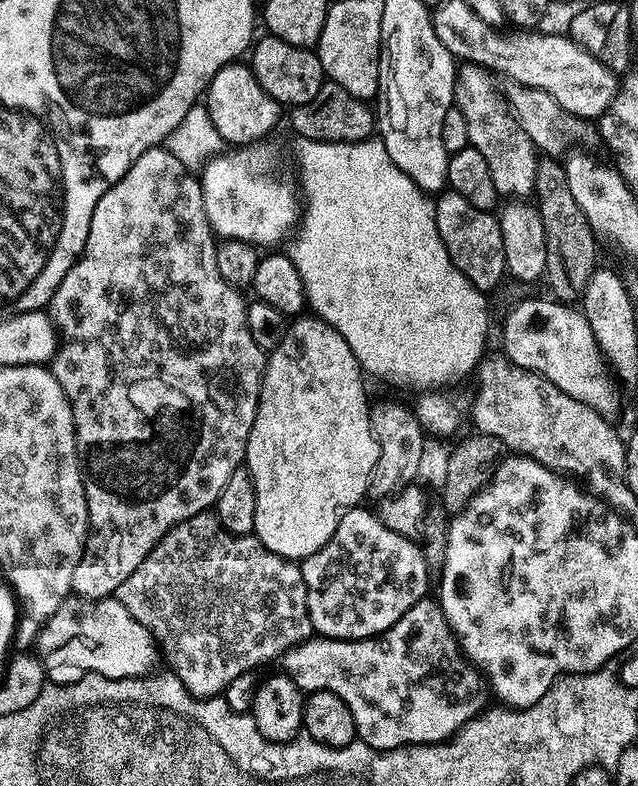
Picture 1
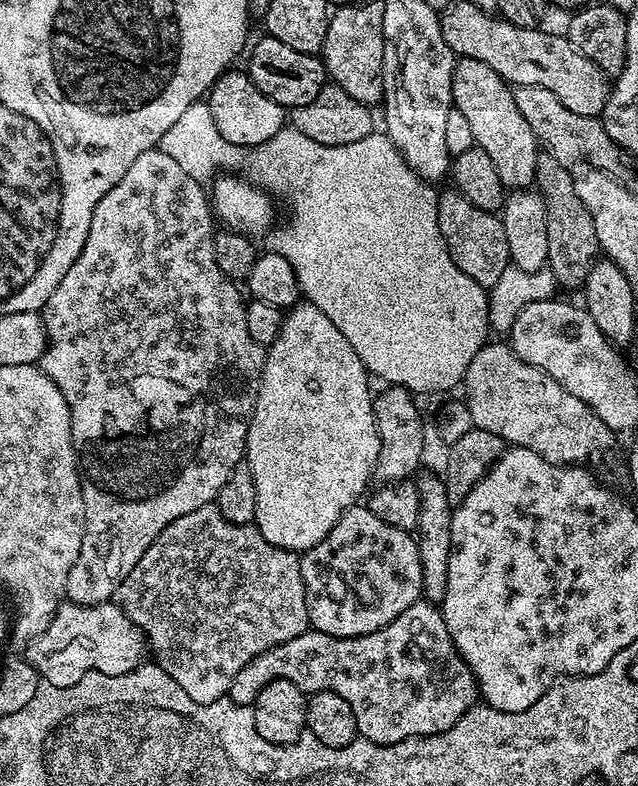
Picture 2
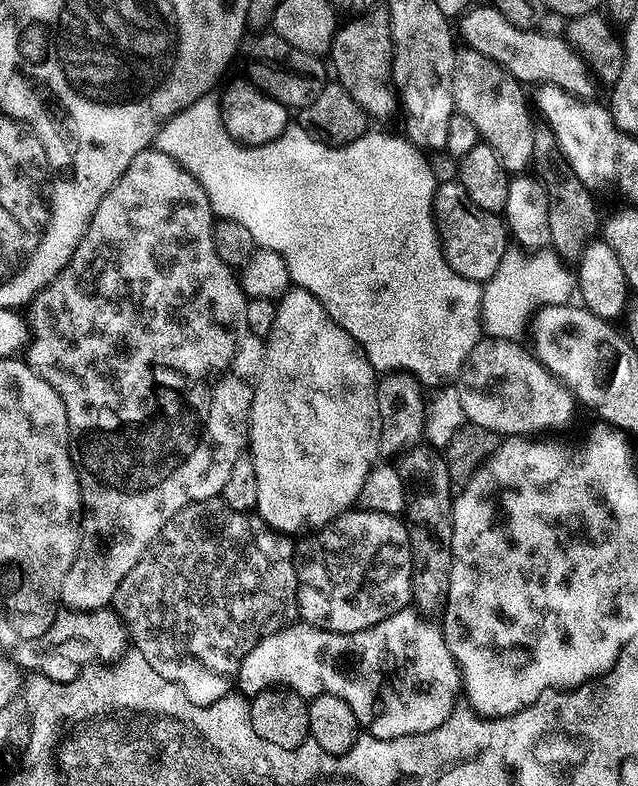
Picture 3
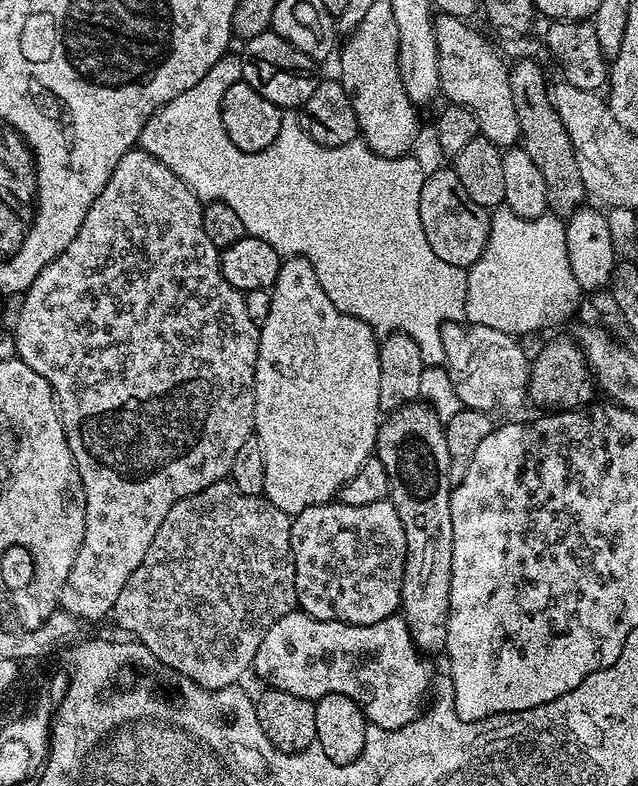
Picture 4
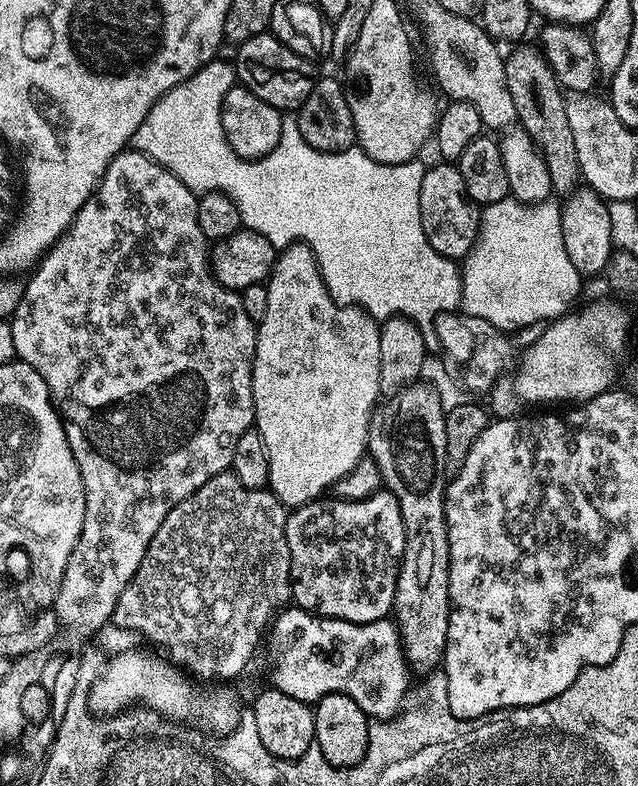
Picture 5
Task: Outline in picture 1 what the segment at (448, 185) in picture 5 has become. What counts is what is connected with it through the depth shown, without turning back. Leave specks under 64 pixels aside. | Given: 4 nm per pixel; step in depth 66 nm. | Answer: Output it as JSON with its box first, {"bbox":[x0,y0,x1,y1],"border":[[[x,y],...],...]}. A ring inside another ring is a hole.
{"bbox":[434,190,506,293],"border":[[[445,190],[435,197],[434,207],[436,210],[436,225],[438,234],[454,262],[454,266],[463,274],[464,277],[481,292],[491,293],[491,288],[496,288],[500,284],[500,279],[505,279],[506,269],[500,265],[500,256],[504,253],[502,246],[502,230],[500,229],[499,219],[492,212],[478,210],[478,206],[470,206],[462,194],[451,190]]]}

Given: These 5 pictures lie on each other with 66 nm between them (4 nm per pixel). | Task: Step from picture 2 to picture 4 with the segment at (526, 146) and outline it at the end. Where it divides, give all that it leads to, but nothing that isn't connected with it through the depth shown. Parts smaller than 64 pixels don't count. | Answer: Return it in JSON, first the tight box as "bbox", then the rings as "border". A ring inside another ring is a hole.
{"bbox":[434,15,521,150],"border":[[[437,15],[434,20],[436,26],[436,45],[438,46],[438,74],[440,75],[440,90],[445,101],[460,104],[463,108],[468,108],[474,114],[474,118],[478,118],[478,126],[480,127],[480,135],[485,136],[490,142],[494,142],[496,147],[501,150],[507,150],[521,139],[520,127],[518,126],[518,114],[514,110],[514,94],[510,91],[510,78],[508,77],[509,65],[504,64],[502,57],[496,53],[496,48],[479,32],[476,28],[471,28],[467,19],[458,16]]]}

